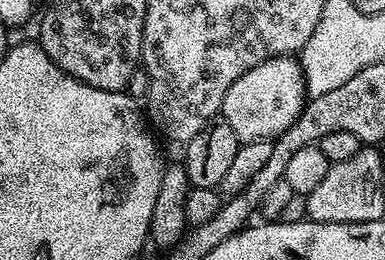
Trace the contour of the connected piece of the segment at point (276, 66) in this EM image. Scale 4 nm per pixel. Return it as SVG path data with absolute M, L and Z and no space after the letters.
M295 56L271 57L258 67L246 71L226 91L221 109L222 119L230 123L241 144L273 141L286 131L299 117L308 99L304 83L304 68Z

